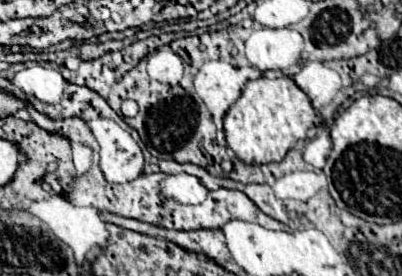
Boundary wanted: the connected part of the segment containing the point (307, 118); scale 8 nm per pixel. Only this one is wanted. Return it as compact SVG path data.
M262 76L258 80L246 82L242 96L224 116L224 134L228 146L246 164L280 162L296 140L306 138L308 128L312 128L314 124L314 118L316 112L314 108L310 108L310 100L306 100L306 96L302 96L302 92L294 88L292 78L282 76L270 80Z

